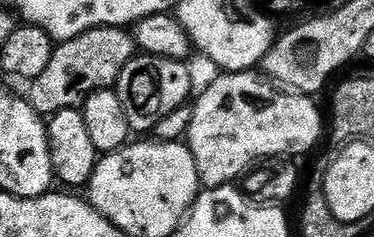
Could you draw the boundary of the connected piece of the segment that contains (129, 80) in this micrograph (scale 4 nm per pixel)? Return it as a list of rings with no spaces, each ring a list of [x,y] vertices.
[[[136,55],[132,61],[125,63],[117,82],[117,92],[121,99],[121,107],[125,107],[125,119],[129,119],[132,130],[139,135],[147,135],[150,129],[155,129],[170,113],[175,113],[192,96],[191,73],[188,66],[181,61],[174,61],[168,57],[149,57]]]

